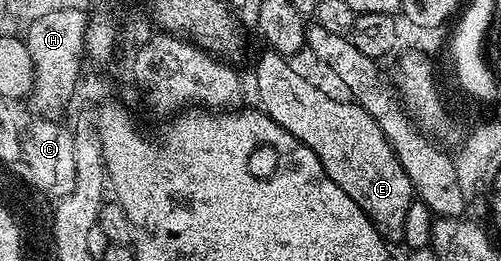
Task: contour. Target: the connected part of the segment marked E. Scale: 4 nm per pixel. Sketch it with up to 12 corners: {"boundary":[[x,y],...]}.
{"boundary":[[269,48],[258,108],[319,157],[385,241],[414,189],[376,120]]}

